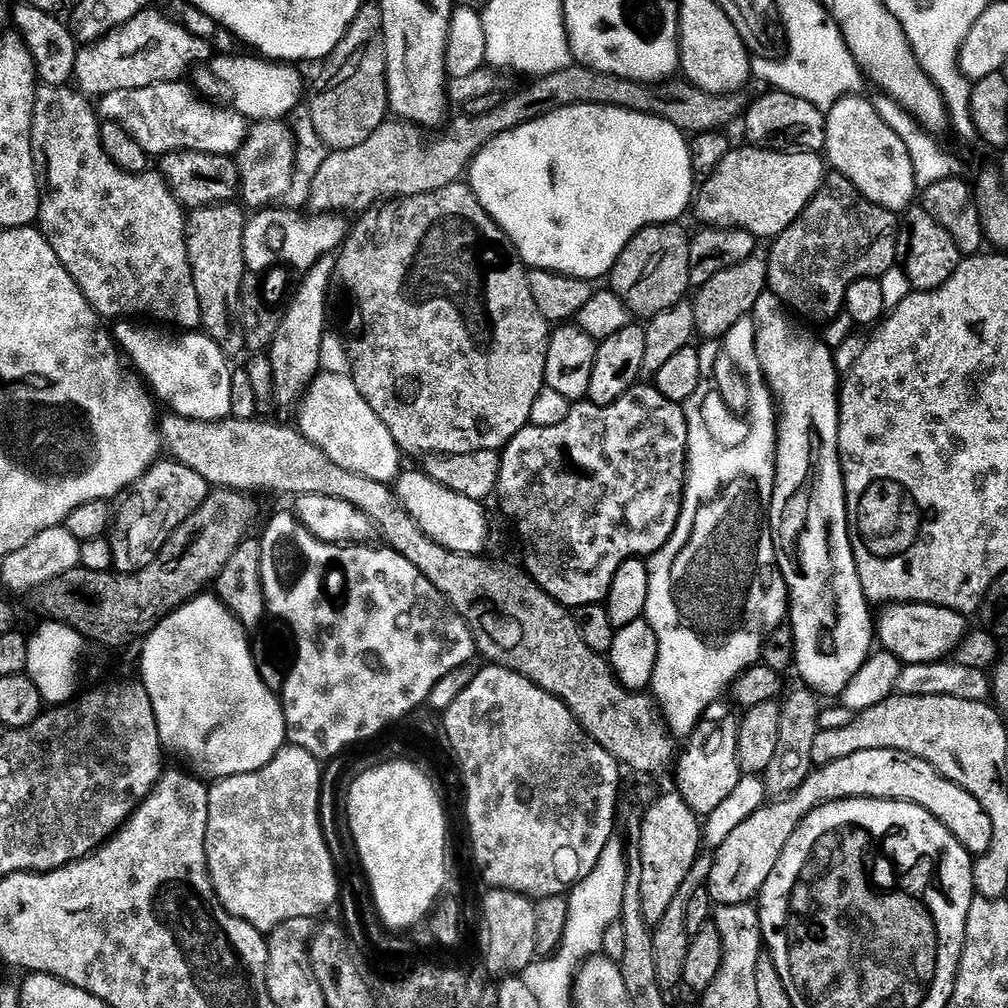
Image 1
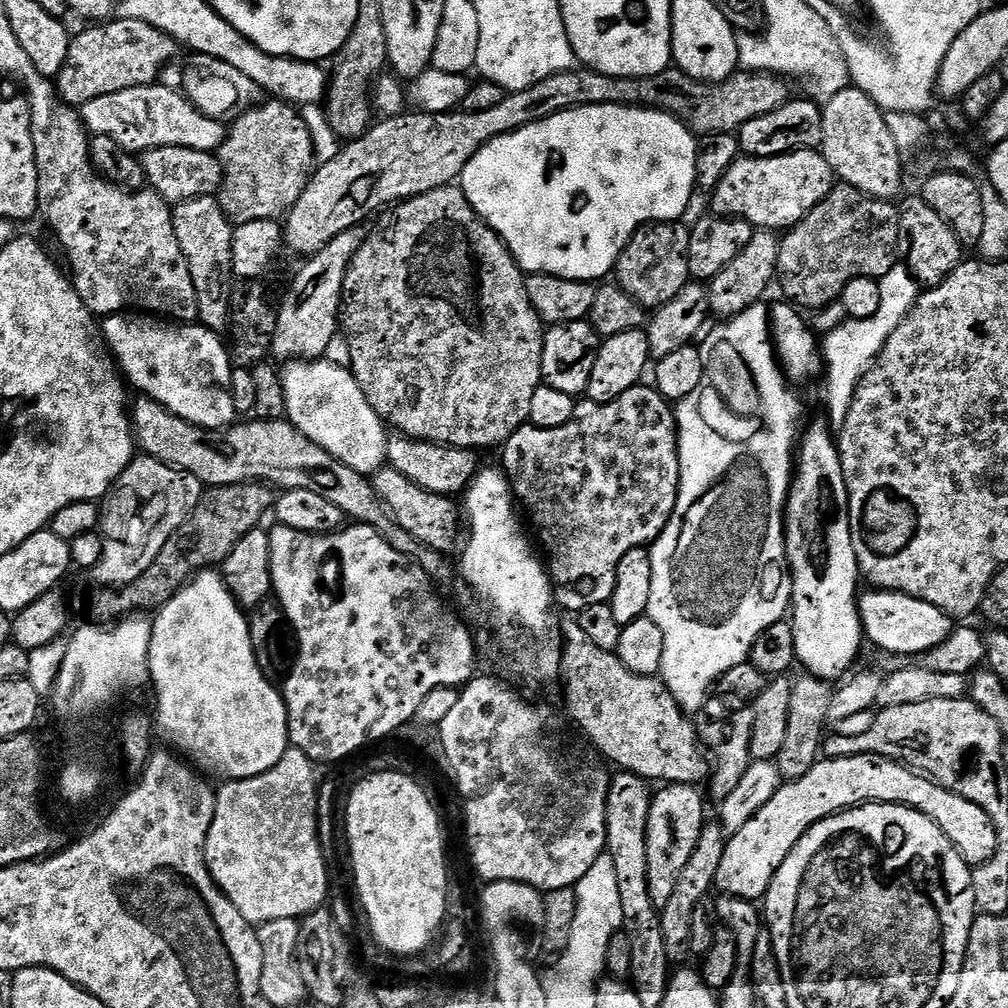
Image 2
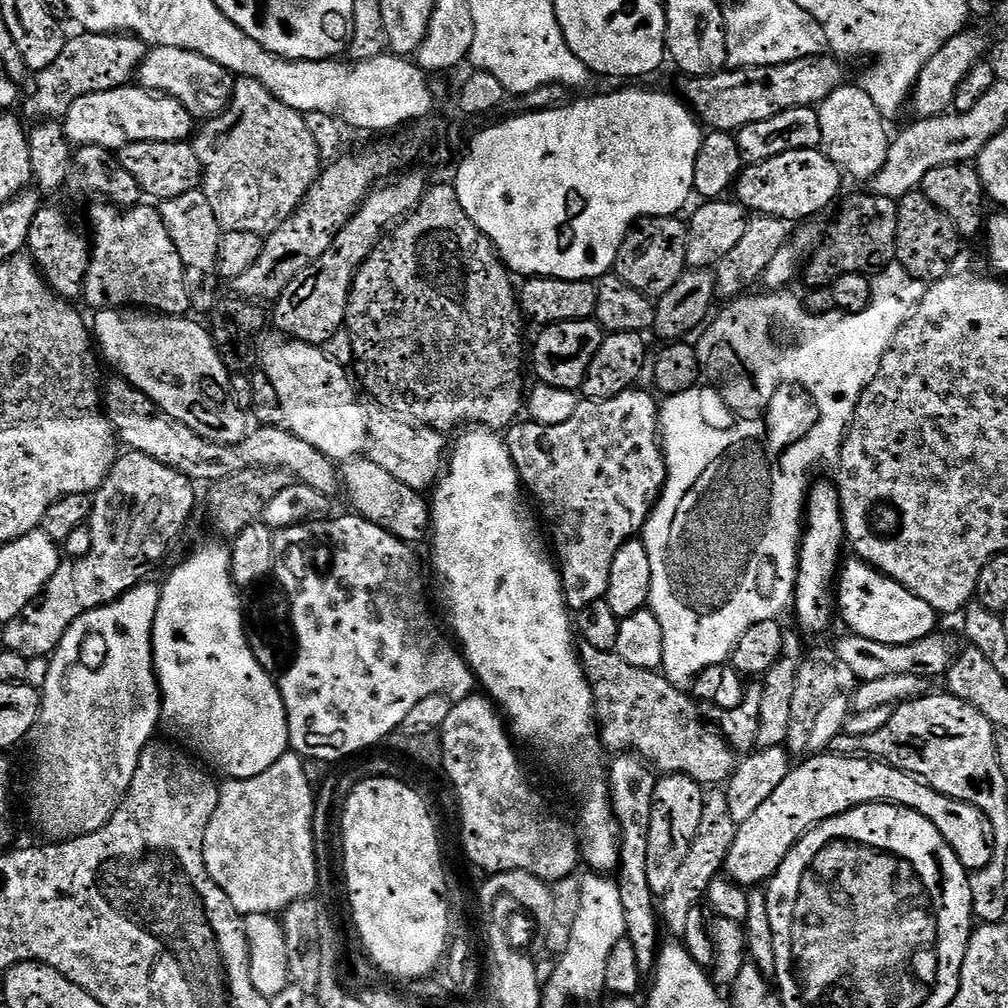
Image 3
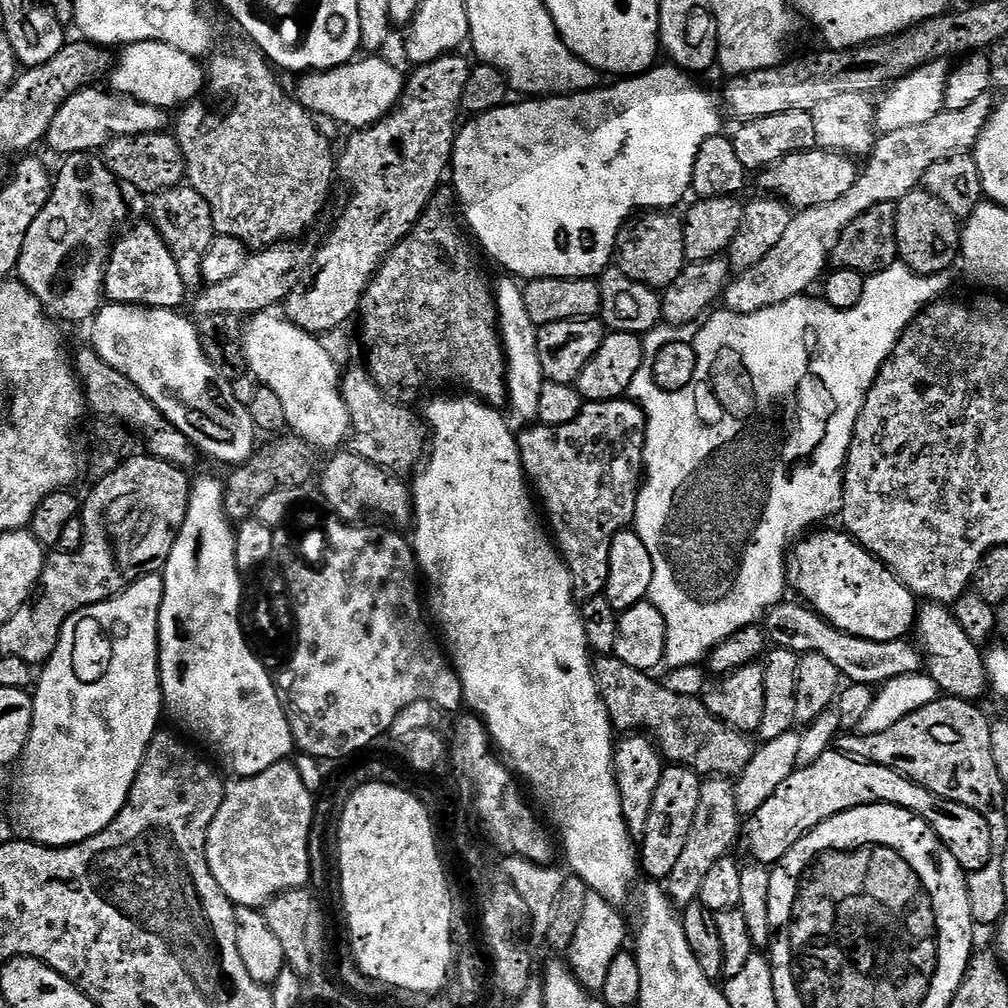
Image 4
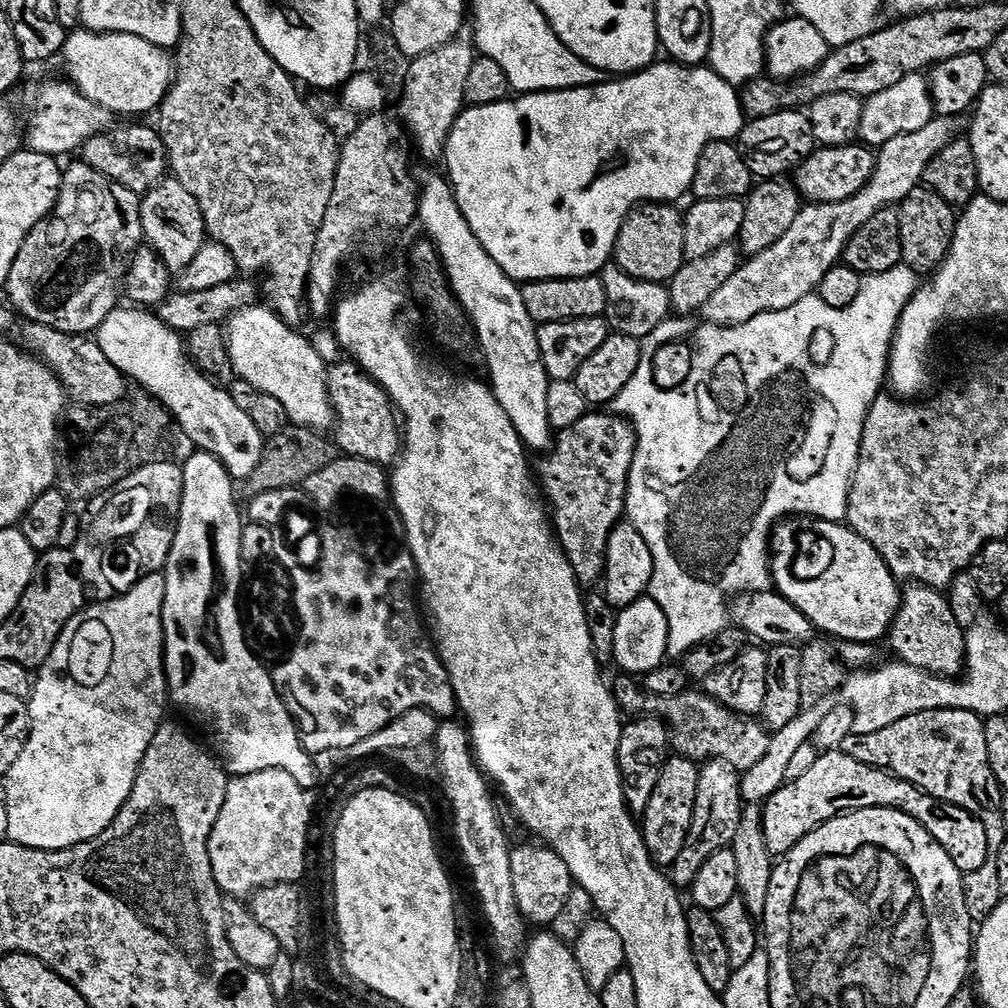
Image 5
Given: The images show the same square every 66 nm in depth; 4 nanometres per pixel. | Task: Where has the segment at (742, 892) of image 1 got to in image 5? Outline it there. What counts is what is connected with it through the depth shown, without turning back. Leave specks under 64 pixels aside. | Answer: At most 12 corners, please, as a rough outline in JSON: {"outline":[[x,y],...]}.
{"outline":[[839,750],[764,801],[782,858],[827,820],[896,808],[961,874],[990,854],[974,814]]}

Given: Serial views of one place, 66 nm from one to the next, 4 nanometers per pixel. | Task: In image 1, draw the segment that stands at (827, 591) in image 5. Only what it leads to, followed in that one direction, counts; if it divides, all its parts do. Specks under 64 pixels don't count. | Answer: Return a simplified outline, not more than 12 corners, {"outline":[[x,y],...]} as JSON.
{"outline":[[890,604],[874,624],[901,665],[943,661],[970,628],[937,604]]}

